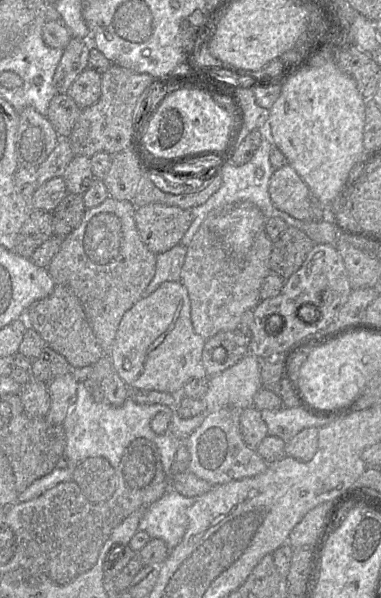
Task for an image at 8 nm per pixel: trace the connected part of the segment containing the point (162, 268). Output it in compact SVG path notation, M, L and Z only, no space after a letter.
M178 244L157 255L156 272L142 294L142 298L152 294L162 283L181 280L181 270L185 262L187 247Z

